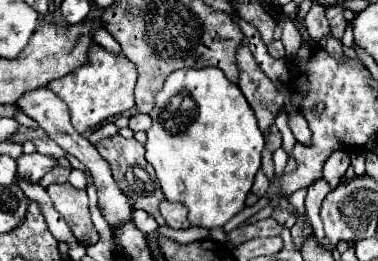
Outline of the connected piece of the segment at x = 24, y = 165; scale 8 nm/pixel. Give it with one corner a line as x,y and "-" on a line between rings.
42,153
22,155
16,163
18,163
18,177
28,177
30,181
40,181
46,173
50,173
58,165
58,161
52,155

